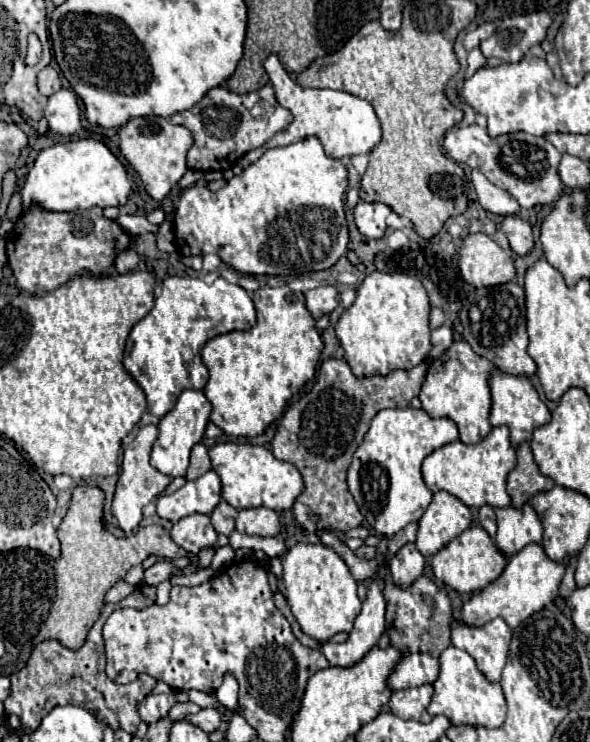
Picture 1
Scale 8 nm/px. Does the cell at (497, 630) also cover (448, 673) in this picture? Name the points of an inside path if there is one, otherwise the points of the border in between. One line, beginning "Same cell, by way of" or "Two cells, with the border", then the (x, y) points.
Two cells, with the border (452, 643), (473, 657), (479, 670), (481, 670), (489, 682), (500, 682)

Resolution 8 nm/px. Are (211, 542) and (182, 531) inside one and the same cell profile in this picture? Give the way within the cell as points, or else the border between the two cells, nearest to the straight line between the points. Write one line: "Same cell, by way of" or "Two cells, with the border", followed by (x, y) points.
Same cell, by way of (191, 534), (185, 530)

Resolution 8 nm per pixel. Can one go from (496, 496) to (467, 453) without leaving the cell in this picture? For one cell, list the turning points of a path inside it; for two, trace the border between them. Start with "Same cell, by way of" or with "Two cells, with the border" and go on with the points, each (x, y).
Same cell, by way of (498, 484)

